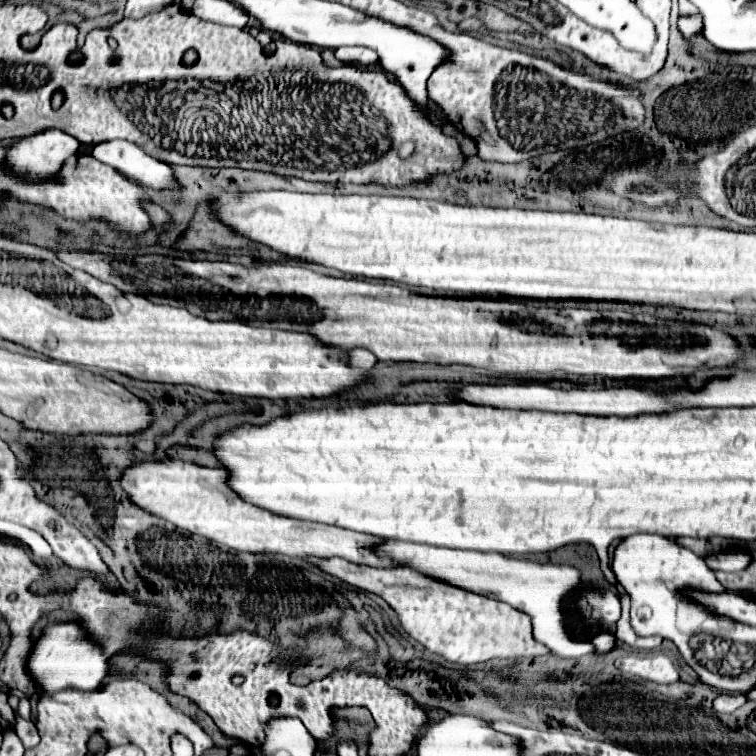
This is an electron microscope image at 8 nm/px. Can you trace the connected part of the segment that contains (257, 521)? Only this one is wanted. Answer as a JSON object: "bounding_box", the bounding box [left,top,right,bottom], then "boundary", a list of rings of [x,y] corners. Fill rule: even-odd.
{"bounding_box":[121,458,399,568],"boundary":[[[169,458],[163,462],[153,460],[145,464],[143,462],[133,464],[123,472],[121,486],[137,506],[149,510],[151,514],[157,514],[159,518],[175,524],[177,528],[189,530],[193,534],[201,534],[233,550],[261,552],[261,554],[287,554],[297,558],[339,556],[349,562],[367,564],[367,566],[381,564],[377,560],[383,560],[383,566],[387,568],[399,566],[395,560],[387,556],[375,556],[373,546],[385,542],[383,538],[375,538],[369,534],[359,534],[353,530],[327,526],[319,522],[295,520],[295,518],[269,512],[237,496],[237,492],[229,488],[227,480],[229,480],[229,472],[223,472],[223,468],[205,468],[191,462]]]}

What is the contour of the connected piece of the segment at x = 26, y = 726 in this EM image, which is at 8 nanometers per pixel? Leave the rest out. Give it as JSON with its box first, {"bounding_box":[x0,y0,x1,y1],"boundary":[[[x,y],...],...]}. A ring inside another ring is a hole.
{"bounding_box":[15,716,39,748],"boundary":[[[15,716],[15,732],[21,738],[25,748],[33,748],[39,744],[39,734],[37,726],[33,720],[21,720],[21,716]]]}

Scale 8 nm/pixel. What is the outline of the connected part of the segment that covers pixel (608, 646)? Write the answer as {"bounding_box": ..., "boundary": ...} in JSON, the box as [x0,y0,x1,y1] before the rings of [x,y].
{"bounding_box":[593,632,615,652],"boundary":[[[601,632],[593,638],[593,644],[595,644],[597,652],[609,652],[615,646],[615,636],[611,632]]]}

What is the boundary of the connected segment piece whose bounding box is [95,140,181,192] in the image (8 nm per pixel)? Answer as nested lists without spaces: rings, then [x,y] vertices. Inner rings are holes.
[[[111,140],[95,146],[95,158],[103,164],[117,168],[131,180],[141,182],[153,190],[173,190],[179,192],[181,184],[175,182],[169,164],[159,162],[145,154],[137,144],[127,140]]]

